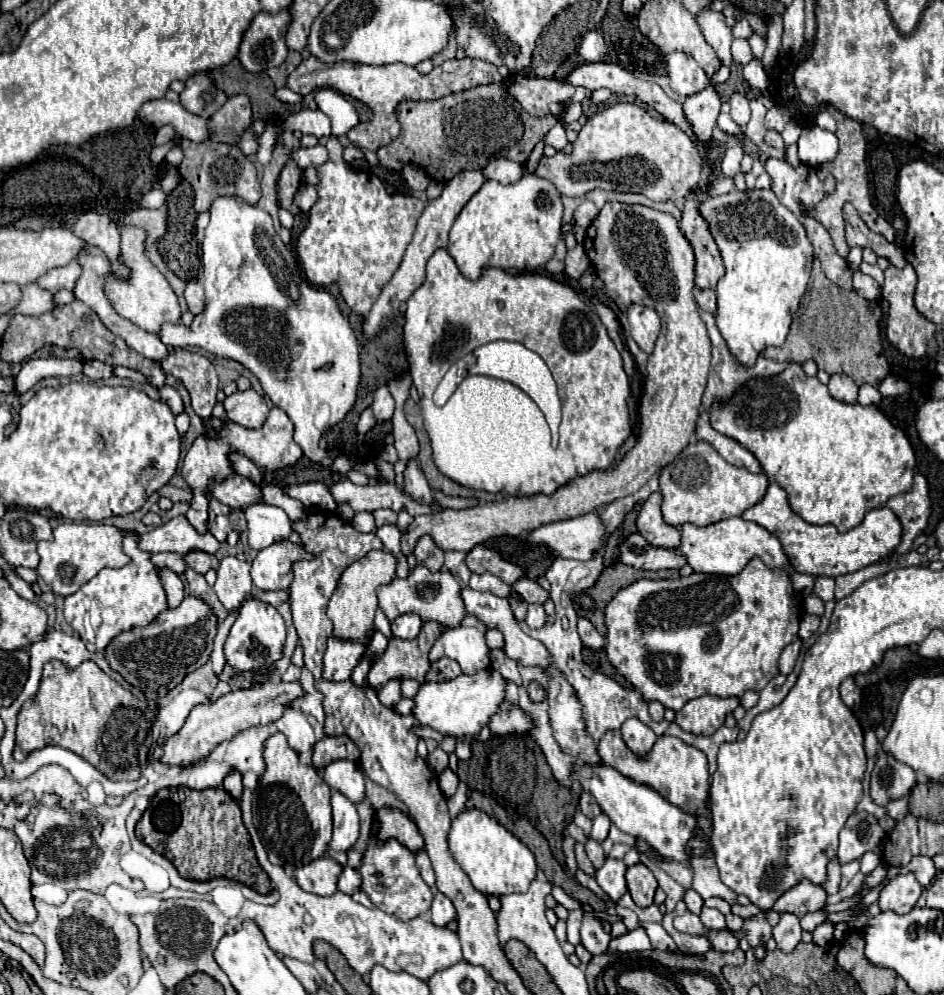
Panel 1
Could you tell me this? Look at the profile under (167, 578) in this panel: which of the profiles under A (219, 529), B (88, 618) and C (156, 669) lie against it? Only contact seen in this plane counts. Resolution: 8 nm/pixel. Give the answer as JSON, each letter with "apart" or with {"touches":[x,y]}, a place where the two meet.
{"A":"apart","B":{"touches":[163,587]},"C":{"touches":[178,605]}}

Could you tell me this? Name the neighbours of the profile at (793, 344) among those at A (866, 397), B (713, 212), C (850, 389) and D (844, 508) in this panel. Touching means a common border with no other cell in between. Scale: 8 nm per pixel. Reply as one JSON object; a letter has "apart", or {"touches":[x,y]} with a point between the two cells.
{"A":{"touches":[869,384]},"B":{"touches":[794,313]},"C":{"touches":[846,375]},"D":{"touches":[795,362]}}

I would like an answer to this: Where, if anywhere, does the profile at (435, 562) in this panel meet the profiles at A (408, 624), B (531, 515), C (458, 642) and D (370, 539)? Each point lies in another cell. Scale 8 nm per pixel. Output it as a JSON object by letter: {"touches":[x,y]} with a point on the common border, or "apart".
{"A":"apart","B":{"touches":[431,539]},"C":"apart","D":"apart"}

